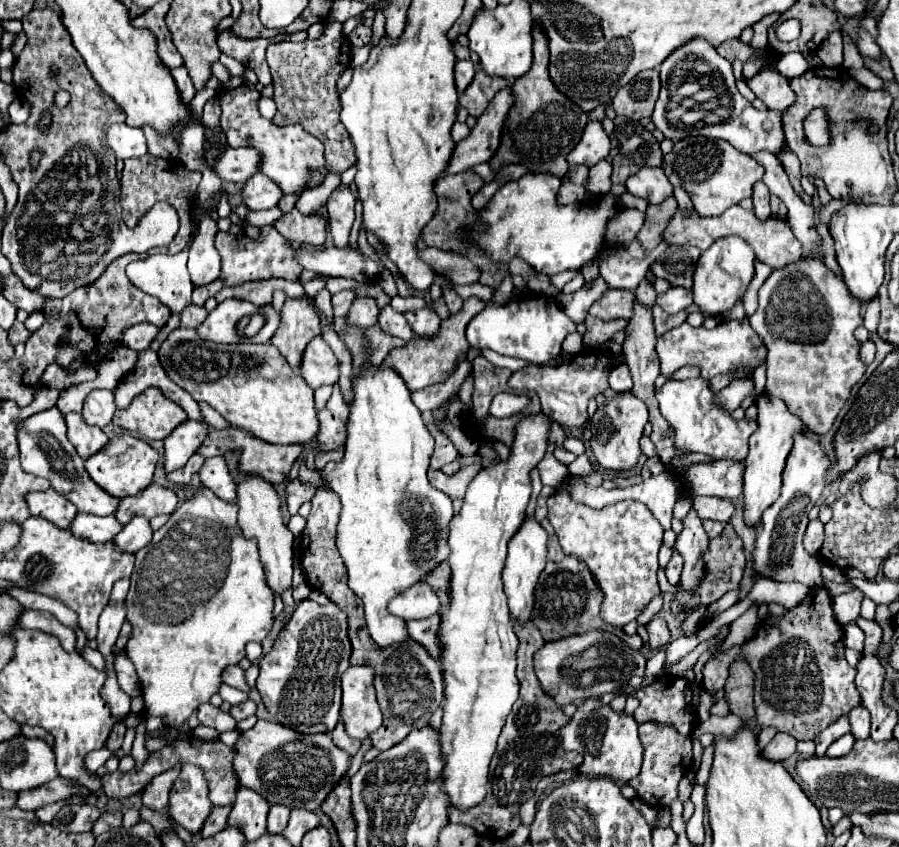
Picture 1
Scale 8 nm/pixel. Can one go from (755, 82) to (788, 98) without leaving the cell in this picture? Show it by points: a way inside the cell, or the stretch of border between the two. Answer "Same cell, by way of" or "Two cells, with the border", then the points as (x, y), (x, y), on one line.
Same cell, by way of (771, 86)

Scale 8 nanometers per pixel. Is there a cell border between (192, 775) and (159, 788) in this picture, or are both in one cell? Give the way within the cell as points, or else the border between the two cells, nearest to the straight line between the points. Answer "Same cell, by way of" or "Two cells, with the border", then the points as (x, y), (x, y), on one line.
Two cells, with the border (166, 811), (171, 786), (173, 785), (175, 778), (177, 778), (177, 776), (179, 775), (182, 765)

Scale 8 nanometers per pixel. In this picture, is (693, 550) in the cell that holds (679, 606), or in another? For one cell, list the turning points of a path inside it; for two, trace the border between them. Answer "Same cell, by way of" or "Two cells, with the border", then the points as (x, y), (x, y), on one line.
Two cells, with the border (679, 584), (686, 591), (693, 591), (699, 587), (700, 581), (704, 576), (703, 556), (707, 551), (710, 539)

